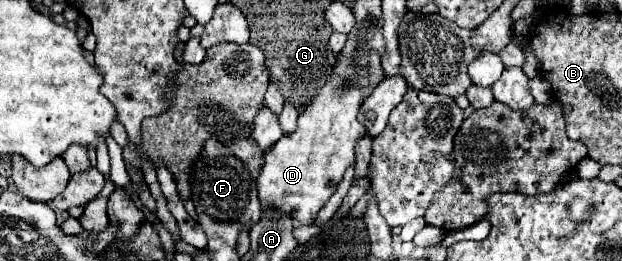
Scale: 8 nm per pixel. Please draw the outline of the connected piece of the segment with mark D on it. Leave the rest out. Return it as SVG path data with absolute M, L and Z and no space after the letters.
M377 52L369 56L369 74L371 86L359 88L349 86L341 92L333 92L331 82L327 82L319 96L311 102L309 108L299 116L297 130L289 136L283 136L271 152L265 152L265 166L257 178L261 208L273 208L287 212L295 224L313 224L317 212L325 206L331 194L335 194L337 184L341 182L345 170L355 162L355 144L365 134L363 124L357 122L357 112L365 96L383 80L381 58Z

